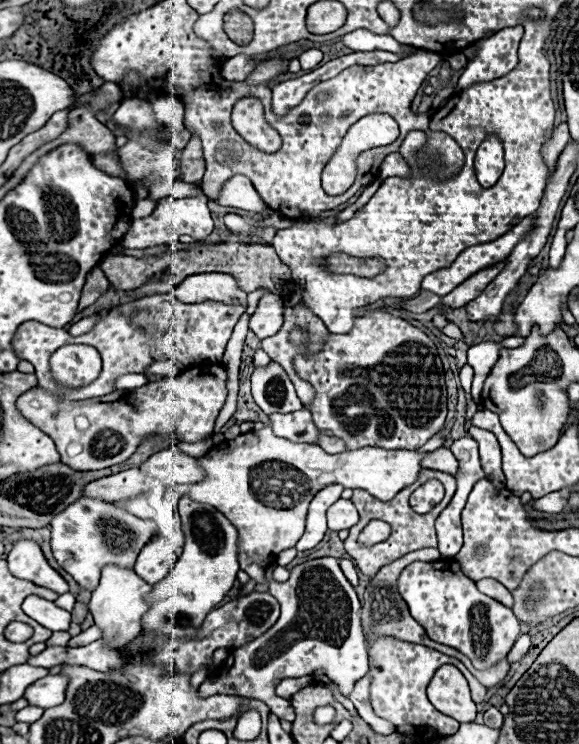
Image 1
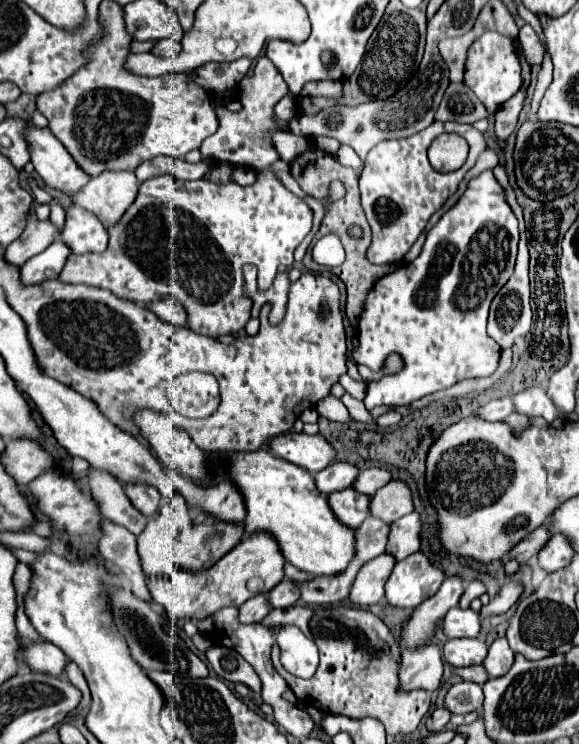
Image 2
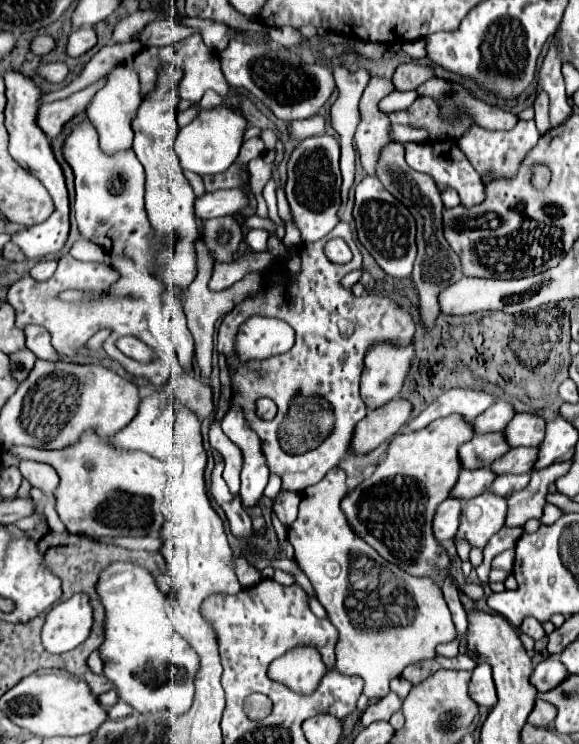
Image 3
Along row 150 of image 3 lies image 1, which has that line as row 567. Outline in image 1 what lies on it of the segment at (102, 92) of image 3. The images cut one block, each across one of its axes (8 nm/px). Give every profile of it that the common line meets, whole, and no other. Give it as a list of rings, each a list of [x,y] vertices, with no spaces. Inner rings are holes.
[[[104,566],[98,588],[92,592],[90,612],[94,616],[96,626],[102,630],[102,640],[108,648],[126,648],[136,636],[140,636],[140,618],[148,612],[148,602],[144,596],[152,592],[152,586],[138,578],[132,570],[124,570],[118,566]]]

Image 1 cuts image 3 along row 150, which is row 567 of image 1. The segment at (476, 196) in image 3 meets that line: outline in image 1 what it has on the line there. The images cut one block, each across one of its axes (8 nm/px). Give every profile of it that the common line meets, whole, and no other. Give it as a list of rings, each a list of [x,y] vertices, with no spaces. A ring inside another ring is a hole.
[[[456,560],[408,564],[398,578],[398,590],[406,600],[410,614],[426,630],[426,634],[434,642],[460,650],[478,670],[492,668],[506,658],[520,636],[520,622],[512,610],[480,594],[474,580],[464,576],[460,562]]]

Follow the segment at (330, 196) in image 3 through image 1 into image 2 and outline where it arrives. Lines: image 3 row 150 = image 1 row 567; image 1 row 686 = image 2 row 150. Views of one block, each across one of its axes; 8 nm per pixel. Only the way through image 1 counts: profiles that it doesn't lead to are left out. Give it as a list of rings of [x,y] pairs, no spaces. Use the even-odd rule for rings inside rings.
[[[266,56],[258,58],[252,74],[244,76],[244,80],[240,80],[242,110],[240,112],[230,112],[224,104],[214,104],[212,106],[216,116],[218,116],[218,130],[212,138],[208,138],[200,146],[202,162],[226,160],[226,162],[232,162],[236,166],[248,166],[254,172],[260,172],[260,170],[268,168],[272,162],[276,162],[278,152],[274,150],[266,132],[282,130],[282,126],[276,124],[272,108],[286,94],[288,94],[288,84],[284,84],[284,78],[280,76],[278,68]],[[340,146],[338,158],[340,158],[340,164],[344,164],[344,166],[350,166],[350,168],[354,168],[354,170],[360,170],[360,168],[362,168],[360,158],[358,158],[356,152],[354,152],[352,148],[348,148],[348,146]]]

